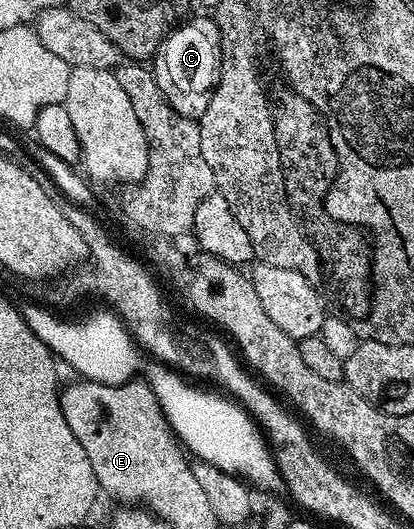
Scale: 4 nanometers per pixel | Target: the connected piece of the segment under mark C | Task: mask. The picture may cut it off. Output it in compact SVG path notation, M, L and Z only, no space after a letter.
M211 16L196 17L169 32L154 57L154 72L162 95L178 115L198 119L206 111L220 77L220 32Z

